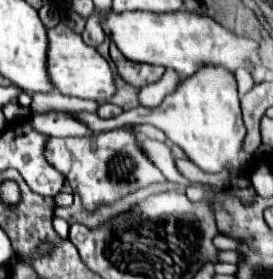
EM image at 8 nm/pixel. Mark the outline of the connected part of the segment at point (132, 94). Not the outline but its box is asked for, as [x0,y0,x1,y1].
[97,44,140,111]

